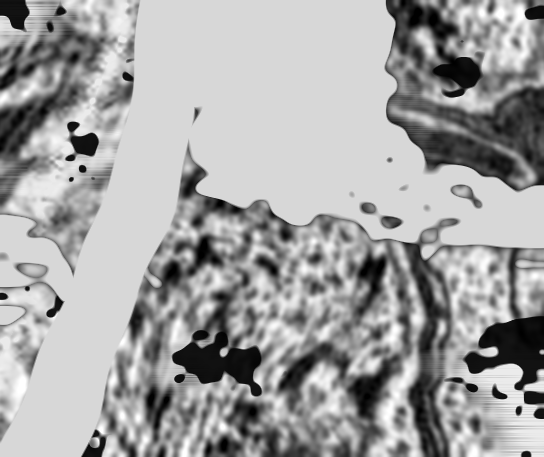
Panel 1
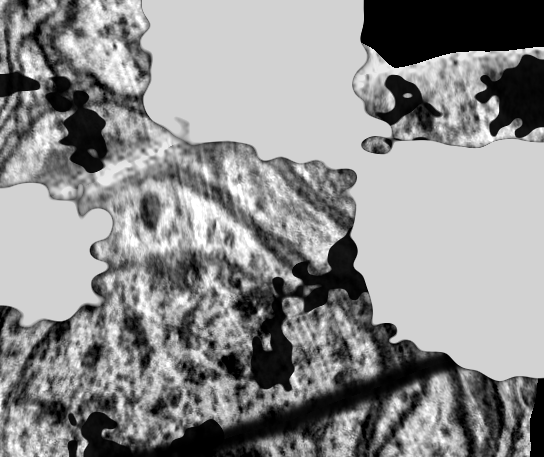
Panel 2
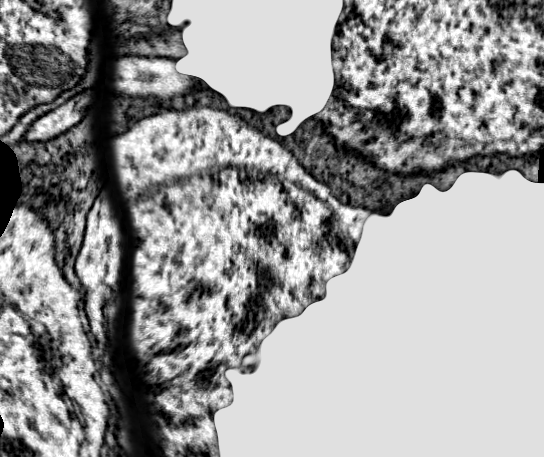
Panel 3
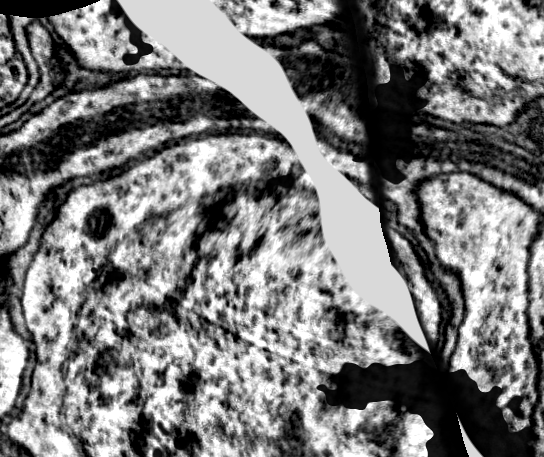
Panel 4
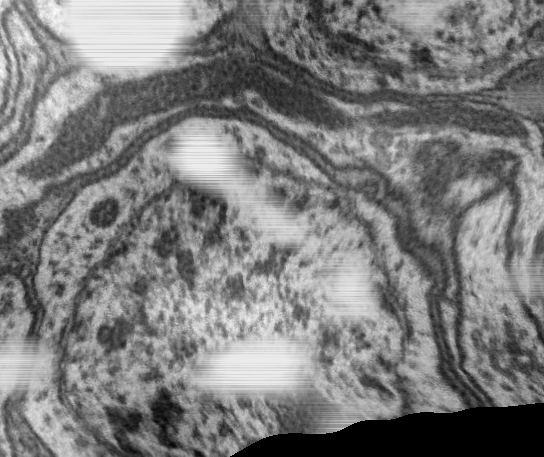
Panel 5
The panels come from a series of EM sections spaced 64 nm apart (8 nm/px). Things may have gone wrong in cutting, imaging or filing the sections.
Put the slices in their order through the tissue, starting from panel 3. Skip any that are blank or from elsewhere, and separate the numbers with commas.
3, 2, 5, 4, 1

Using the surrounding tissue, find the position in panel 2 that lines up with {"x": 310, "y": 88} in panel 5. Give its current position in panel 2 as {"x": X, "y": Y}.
{"x": 312, "y": 202}

